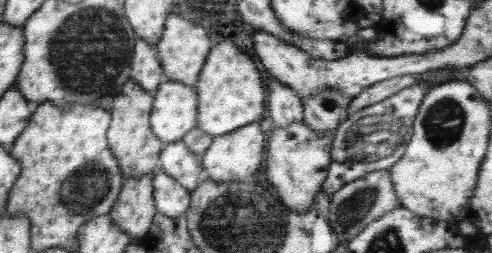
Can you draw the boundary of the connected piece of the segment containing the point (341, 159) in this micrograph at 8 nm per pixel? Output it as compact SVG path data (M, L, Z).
M456 66L438 68L434 70L434 74L432 72L424 74L424 78L420 78L416 84L412 84L409 88L401 89L398 93L390 95L388 99L374 103L370 107L364 107L362 111L347 117L338 126L337 132L334 132L332 161L327 169L327 176L321 189L326 194L332 195L344 184L361 178L363 175L392 167L404 155L404 148L413 134L414 118L420 103L424 101L426 93L428 93L428 89L432 89L434 85L454 81L454 73L459 70L460 68Z

